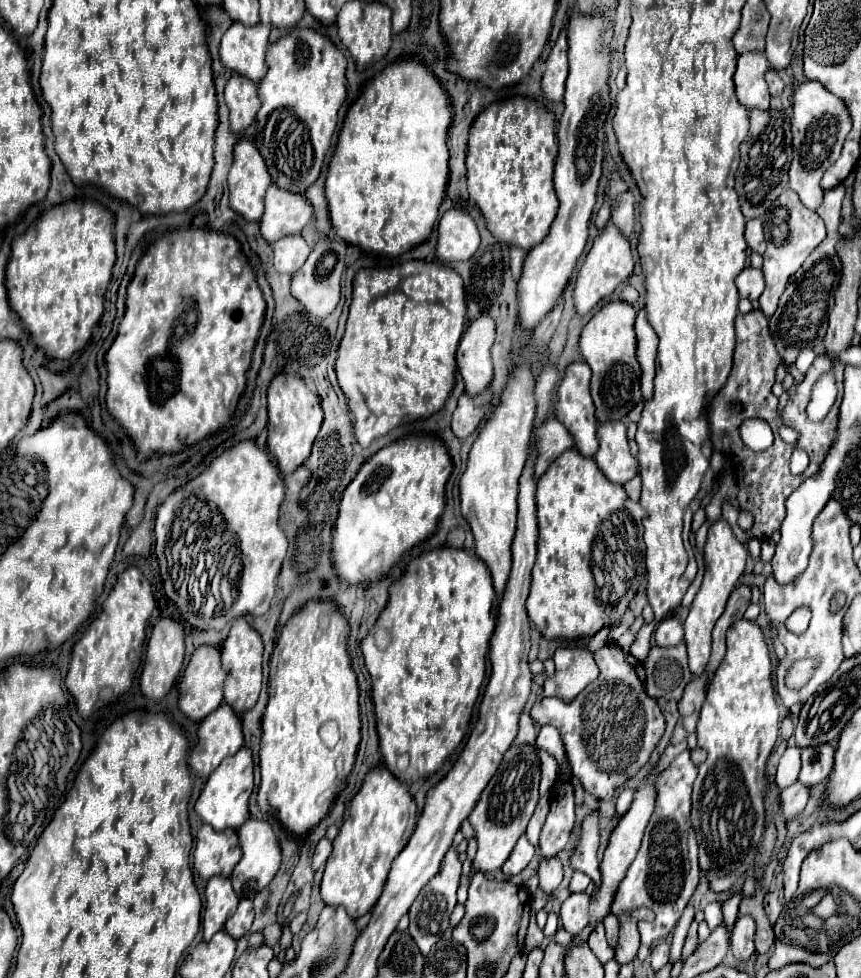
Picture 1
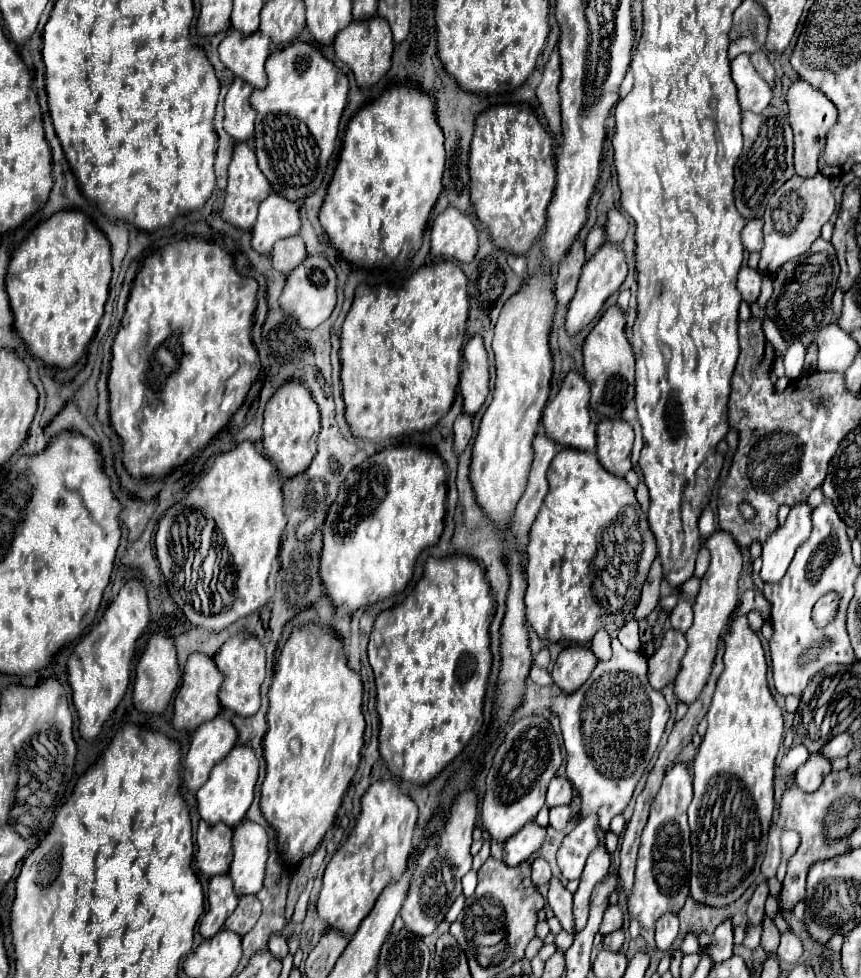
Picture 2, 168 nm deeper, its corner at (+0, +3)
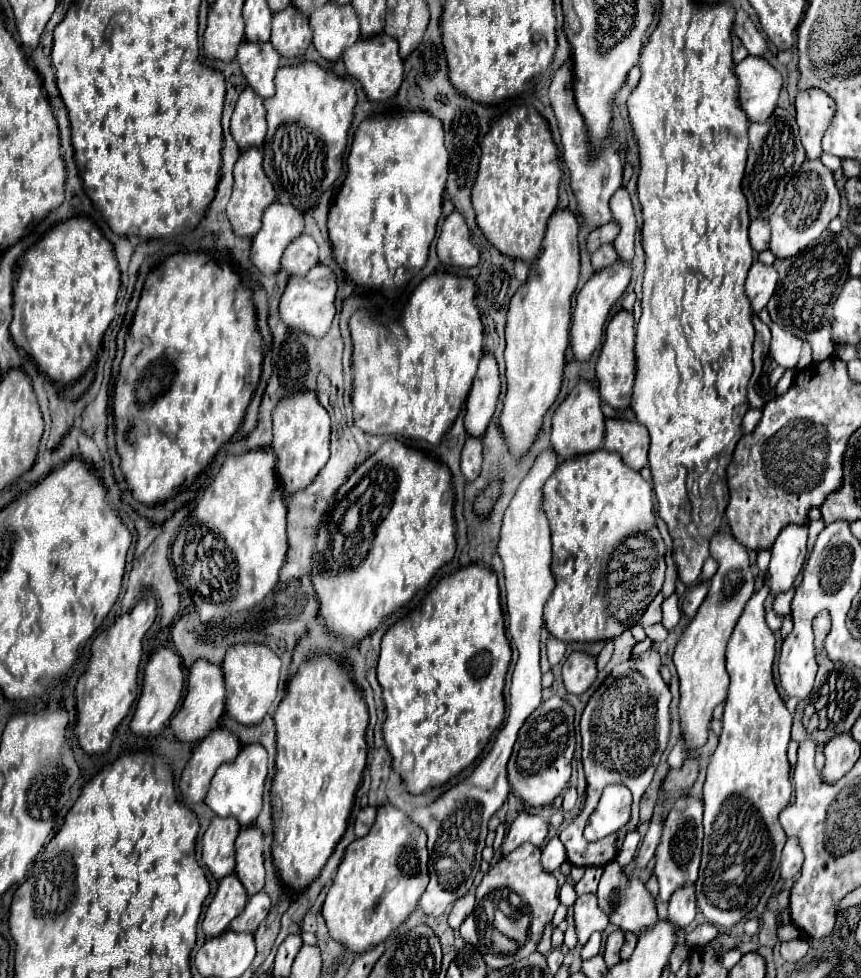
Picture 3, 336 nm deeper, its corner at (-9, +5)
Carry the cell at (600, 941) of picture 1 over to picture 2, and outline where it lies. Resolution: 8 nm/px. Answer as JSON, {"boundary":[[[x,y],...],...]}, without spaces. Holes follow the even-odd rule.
{"boundary":[[[613,904],[605,910],[605,916],[603,916],[603,924],[599,928],[599,932],[605,936],[613,930],[619,930],[623,926],[623,910],[619,904]]]}

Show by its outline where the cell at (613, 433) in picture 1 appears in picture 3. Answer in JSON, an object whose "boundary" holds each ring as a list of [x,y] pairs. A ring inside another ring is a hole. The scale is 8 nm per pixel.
{"boundary":[[[606,420],[606,438],[604,448],[622,456],[624,464],[632,470],[648,466],[648,432],[636,420]]]}

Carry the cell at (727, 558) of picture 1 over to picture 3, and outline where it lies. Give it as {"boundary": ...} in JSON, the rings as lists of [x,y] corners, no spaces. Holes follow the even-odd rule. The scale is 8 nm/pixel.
{"boundary":[[[714,534],[710,540],[710,556],[718,562],[718,570],[710,582],[706,600],[702,602],[694,620],[686,626],[674,652],[674,664],[680,678],[680,728],[688,750],[706,742],[712,710],[726,698],[730,682],[724,668],[726,644],[732,636],[736,620],[754,592],[754,574],[750,570],[748,552],[732,534]]]}

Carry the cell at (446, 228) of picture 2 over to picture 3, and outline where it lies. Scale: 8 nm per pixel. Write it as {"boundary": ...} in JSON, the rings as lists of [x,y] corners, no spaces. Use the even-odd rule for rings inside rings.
{"boundary":[[[454,210],[442,224],[440,238],[436,244],[436,252],[442,264],[448,266],[460,266],[460,268],[472,268],[478,264],[480,252],[470,240],[468,226],[464,222],[464,216]]]}

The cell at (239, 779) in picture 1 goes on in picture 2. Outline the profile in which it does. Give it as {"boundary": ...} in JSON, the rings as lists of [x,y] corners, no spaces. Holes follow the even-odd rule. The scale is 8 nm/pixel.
{"boundary":[[[235,746],[221,762],[217,762],[209,774],[209,780],[197,790],[197,808],[201,818],[209,824],[225,822],[231,828],[237,826],[241,820],[245,820],[245,814],[253,802],[257,768],[259,762],[251,746]]]}

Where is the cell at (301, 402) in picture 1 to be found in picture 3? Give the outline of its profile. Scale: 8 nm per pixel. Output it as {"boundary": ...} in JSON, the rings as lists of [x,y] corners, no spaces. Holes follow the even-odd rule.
{"boundary":[[[310,390],[290,394],[288,398],[282,398],[274,412],[274,440],[272,450],[278,456],[278,476],[286,492],[296,492],[306,488],[316,474],[322,470],[322,466],[328,462],[328,444],[330,444],[330,416],[318,402],[316,394]]]}

